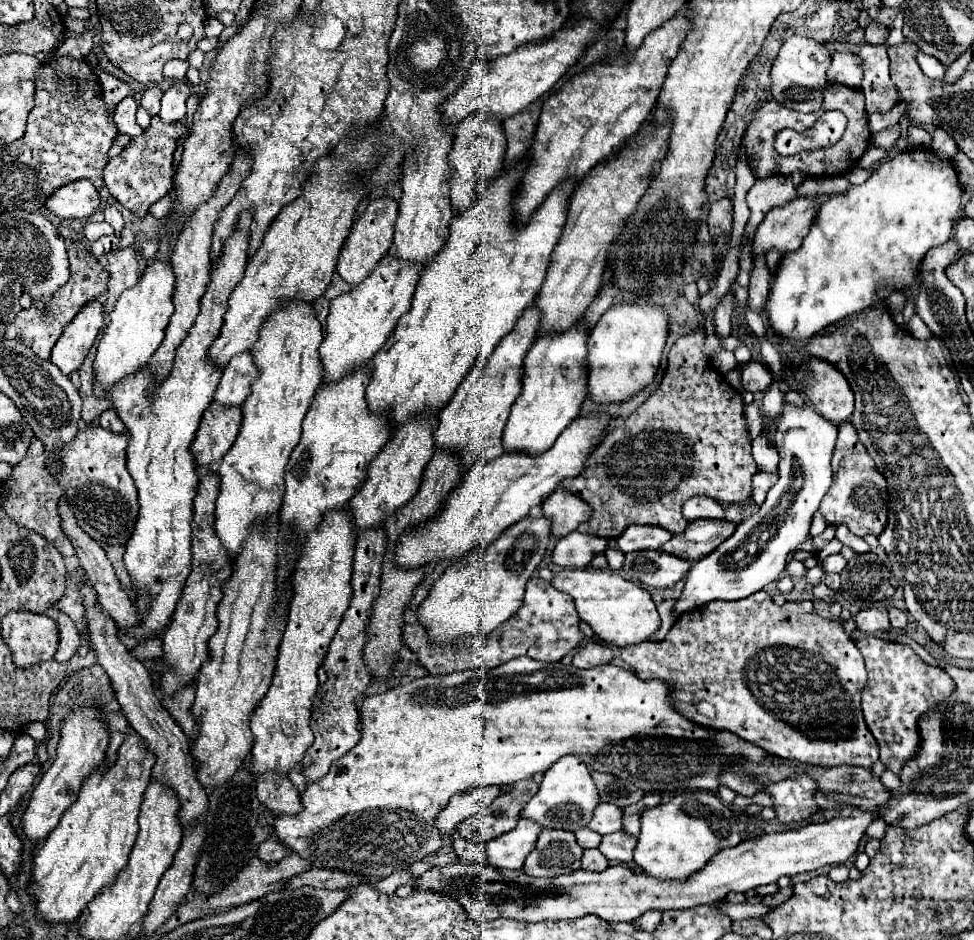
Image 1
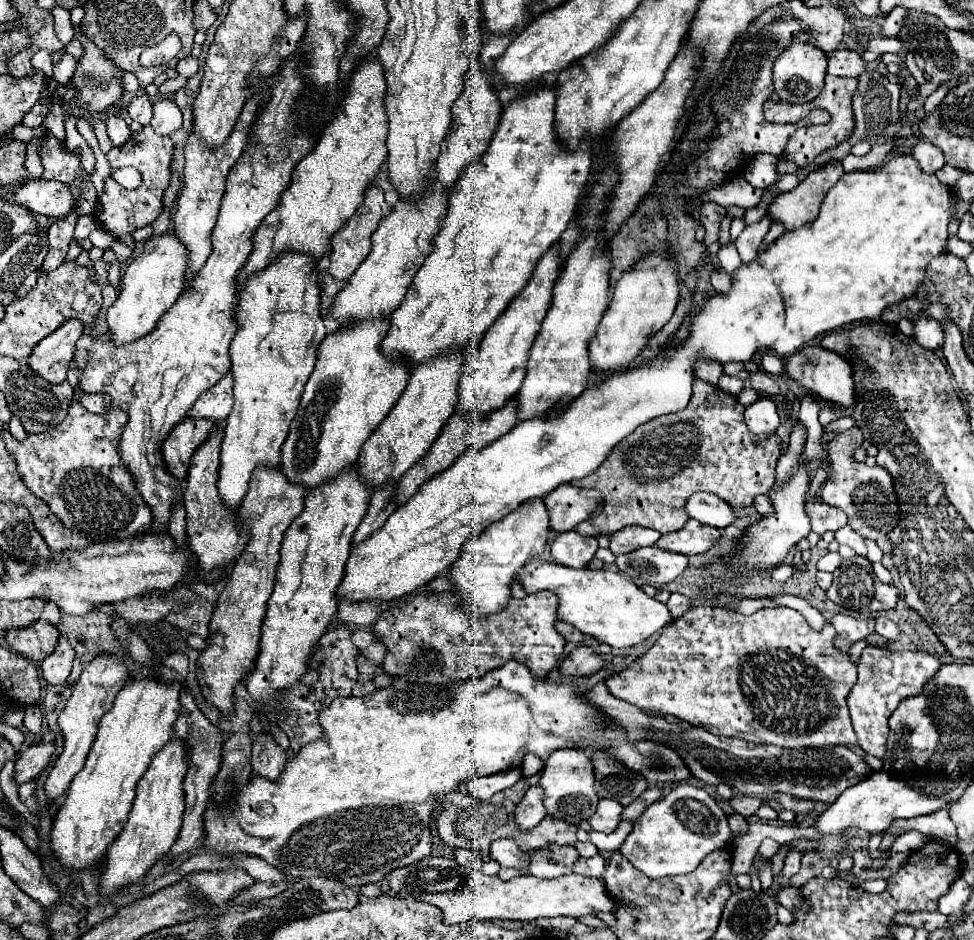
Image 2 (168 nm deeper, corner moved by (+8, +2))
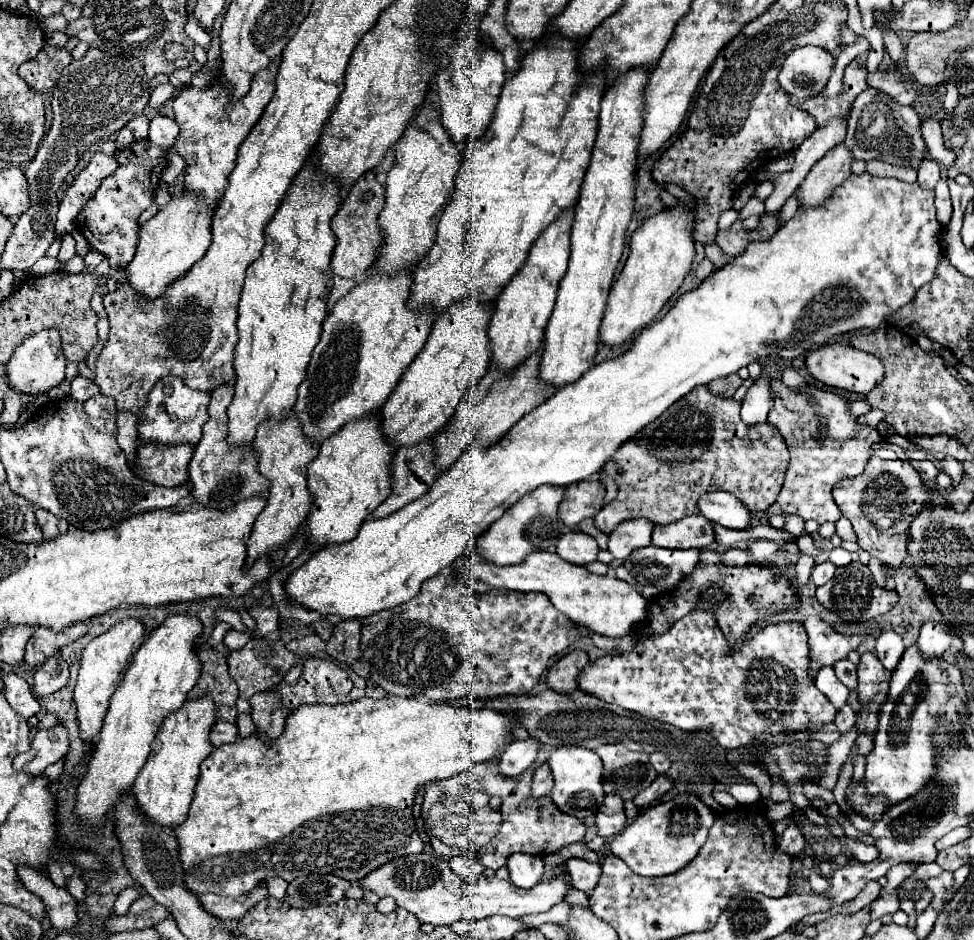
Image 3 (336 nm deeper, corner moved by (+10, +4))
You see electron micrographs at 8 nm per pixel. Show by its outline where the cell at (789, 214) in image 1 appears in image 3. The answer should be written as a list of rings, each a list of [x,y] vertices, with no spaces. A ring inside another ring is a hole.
[[[843,144],[833,146],[805,176],[797,188],[799,206],[821,206],[849,174],[851,174],[851,152]]]

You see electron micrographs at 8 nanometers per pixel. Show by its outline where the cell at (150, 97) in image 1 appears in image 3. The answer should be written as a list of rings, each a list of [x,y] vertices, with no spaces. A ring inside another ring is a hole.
[[[139,114],[133,120],[129,120],[127,128],[135,134],[137,140],[143,140],[143,138],[147,138],[147,132],[149,132],[149,118],[145,114]]]

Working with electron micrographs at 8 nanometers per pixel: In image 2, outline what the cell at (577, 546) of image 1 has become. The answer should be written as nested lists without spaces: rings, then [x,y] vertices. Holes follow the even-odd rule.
[[[575,530],[559,534],[551,544],[551,554],[557,564],[569,568],[585,568],[589,560],[595,556],[599,544],[595,538],[587,538],[577,534]]]

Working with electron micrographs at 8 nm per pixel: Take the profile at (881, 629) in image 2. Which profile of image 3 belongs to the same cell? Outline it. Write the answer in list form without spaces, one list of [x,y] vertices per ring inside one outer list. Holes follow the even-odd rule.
[[[883,630],[879,636],[877,636],[877,656],[879,660],[883,662],[883,666],[887,670],[895,670],[901,656],[905,652],[905,646],[903,646],[903,638],[893,632],[893,630]]]

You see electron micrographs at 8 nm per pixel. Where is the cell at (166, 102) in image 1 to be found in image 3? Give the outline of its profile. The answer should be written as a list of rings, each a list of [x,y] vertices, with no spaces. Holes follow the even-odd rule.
[[[157,114],[151,120],[151,128],[149,128],[149,142],[161,148],[171,148],[175,142],[175,136],[179,134],[179,126],[175,124],[173,118]]]

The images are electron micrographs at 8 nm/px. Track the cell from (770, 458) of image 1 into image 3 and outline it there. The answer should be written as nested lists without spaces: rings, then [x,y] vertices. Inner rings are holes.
[[[761,376],[749,388],[743,404],[741,404],[741,420],[745,424],[763,424],[767,422],[767,414],[773,406],[773,394],[769,390],[769,378]]]

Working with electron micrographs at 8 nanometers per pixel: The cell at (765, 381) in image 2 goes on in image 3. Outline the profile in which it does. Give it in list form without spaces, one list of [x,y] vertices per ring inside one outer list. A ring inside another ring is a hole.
[[[771,380],[771,392],[775,394],[775,404],[769,412],[769,422],[781,432],[787,442],[791,462],[785,474],[783,488],[775,504],[767,510],[771,514],[797,514],[803,520],[837,522],[841,512],[831,496],[833,486],[843,478],[859,476],[871,458],[871,444],[881,440],[873,426],[857,424],[857,418],[849,414],[847,400],[839,394],[819,390],[793,392],[781,380]]]

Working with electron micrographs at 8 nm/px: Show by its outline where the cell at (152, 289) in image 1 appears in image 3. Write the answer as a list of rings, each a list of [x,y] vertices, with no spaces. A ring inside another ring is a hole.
[[[183,192],[157,212],[155,218],[145,222],[139,230],[139,246],[135,258],[127,266],[129,284],[137,294],[139,302],[151,302],[161,296],[167,286],[185,276],[189,268],[203,258],[211,246],[211,216],[213,212],[199,204],[199,198],[193,194],[185,196]]]

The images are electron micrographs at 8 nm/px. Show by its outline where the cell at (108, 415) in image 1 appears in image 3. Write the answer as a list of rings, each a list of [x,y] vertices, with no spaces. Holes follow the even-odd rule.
[[[75,376],[73,382],[71,382],[71,398],[79,400],[79,402],[85,402],[93,396],[99,394],[99,386],[93,384],[91,380],[87,378],[81,378],[81,376]]]

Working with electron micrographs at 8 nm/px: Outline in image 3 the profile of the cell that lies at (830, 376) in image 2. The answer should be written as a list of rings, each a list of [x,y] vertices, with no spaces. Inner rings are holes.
[[[839,342],[823,344],[821,348],[811,350],[805,358],[805,366],[815,380],[819,380],[819,382],[823,382],[831,388],[853,392],[853,394],[859,394],[859,396],[869,394],[883,380],[883,364],[877,356],[867,354],[863,350],[855,350],[853,346],[839,344]]]

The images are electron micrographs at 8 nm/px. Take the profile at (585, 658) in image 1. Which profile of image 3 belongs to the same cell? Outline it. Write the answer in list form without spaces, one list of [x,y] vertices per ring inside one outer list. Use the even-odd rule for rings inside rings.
[[[571,650],[559,662],[555,662],[547,672],[547,686],[555,692],[569,694],[577,688],[577,676],[589,664],[589,656],[585,650]]]

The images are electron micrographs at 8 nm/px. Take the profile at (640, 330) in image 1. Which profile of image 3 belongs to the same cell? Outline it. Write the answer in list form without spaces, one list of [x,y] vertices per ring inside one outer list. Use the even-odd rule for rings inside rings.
[[[681,204],[649,218],[643,226],[639,226],[631,234],[629,242],[631,252],[619,278],[611,286],[607,310],[599,330],[601,342],[605,346],[615,348],[633,340],[637,330],[641,332],[643,328],[647,328],[659,316],[661,308],[669,302],[669,298],[679,290],[695,258],[693,236],[691,236],[693,224],[695,224],[693,206]]]

